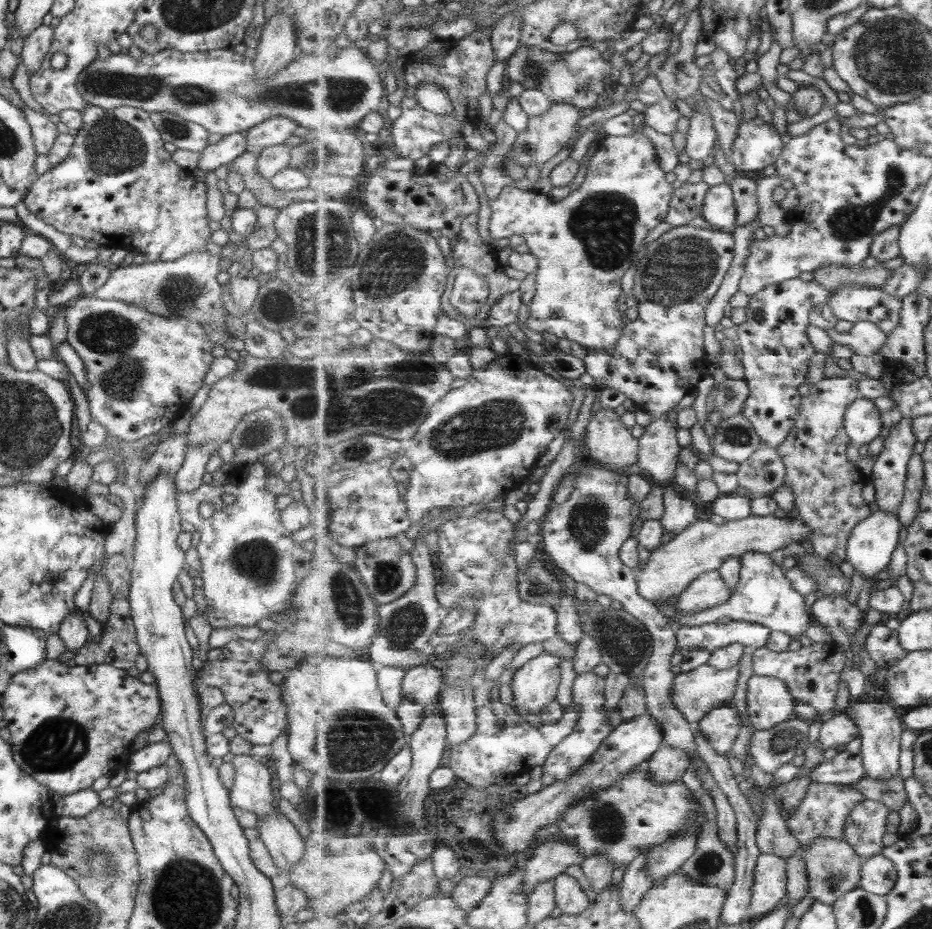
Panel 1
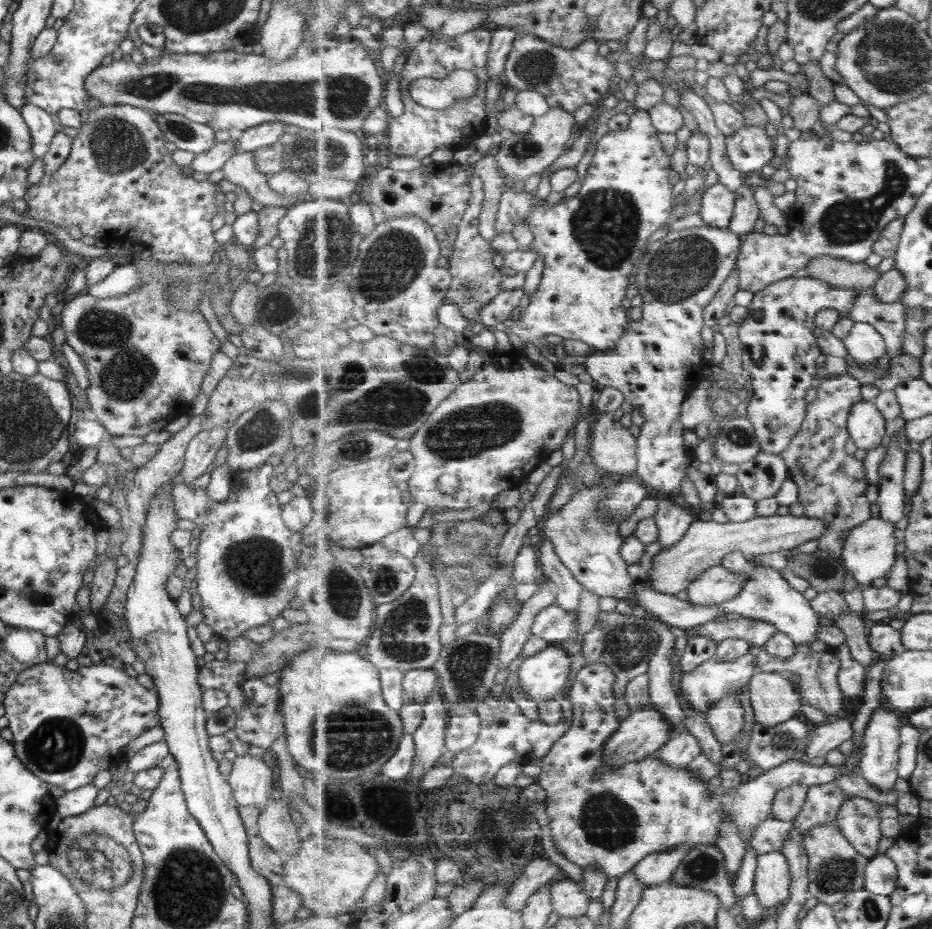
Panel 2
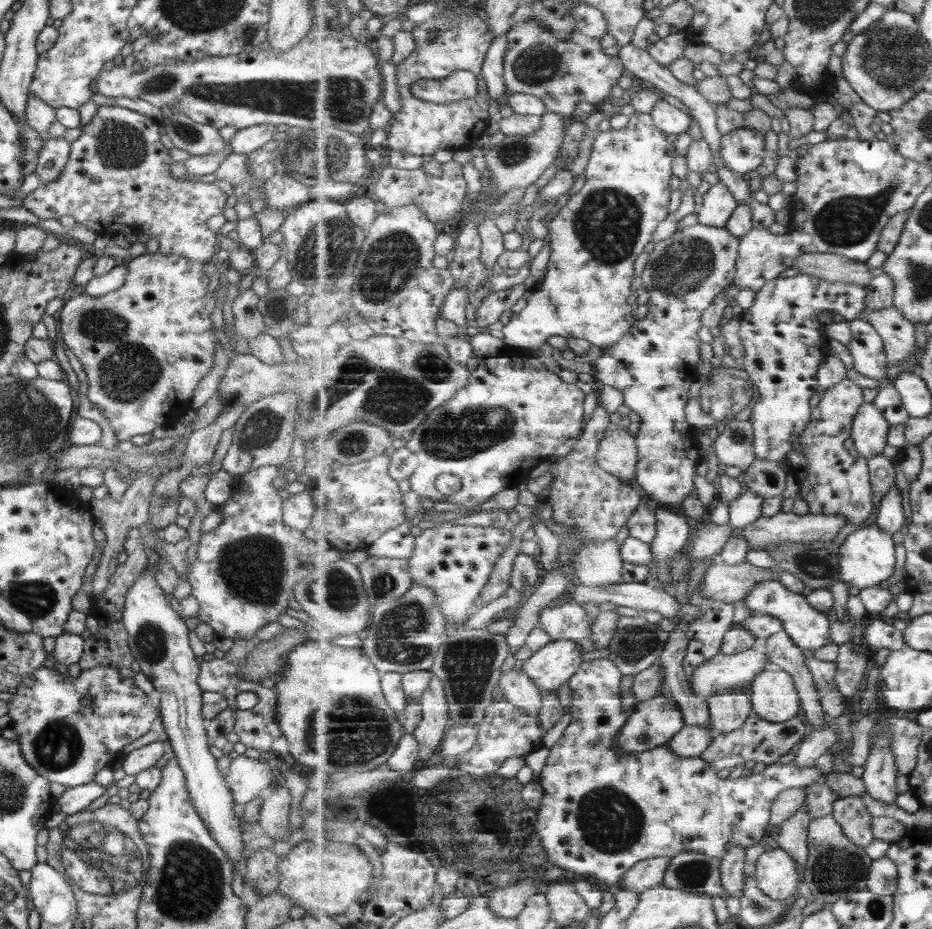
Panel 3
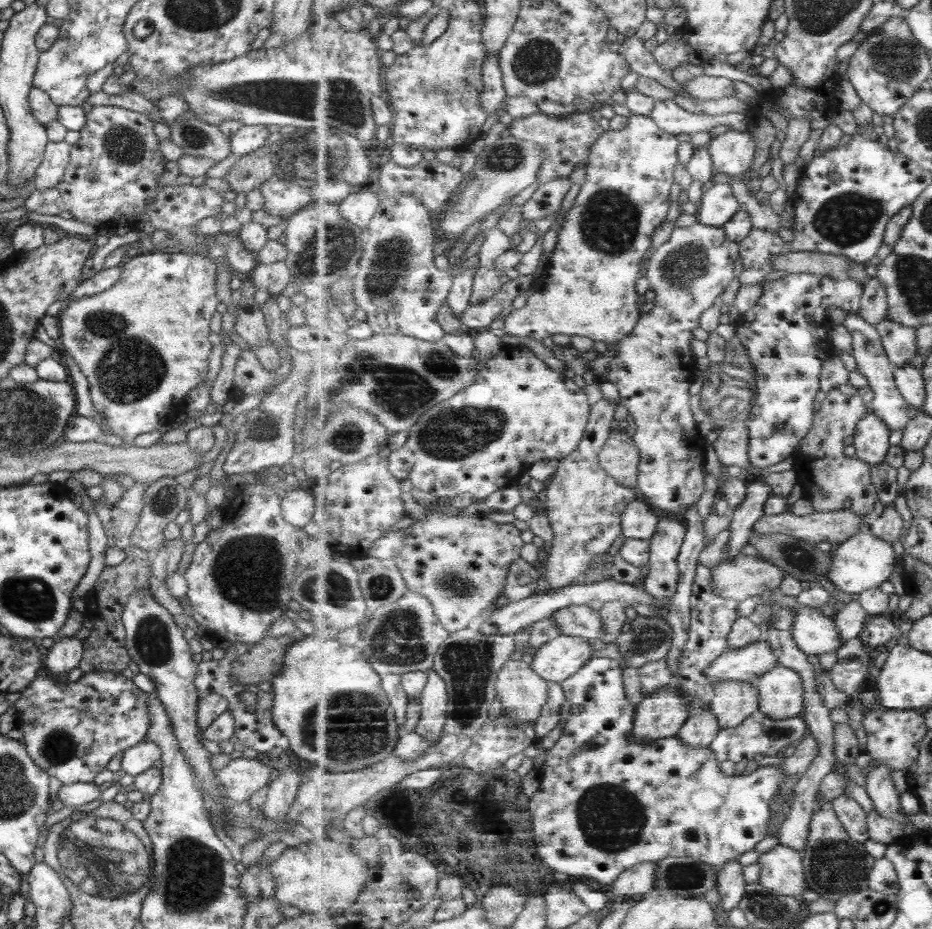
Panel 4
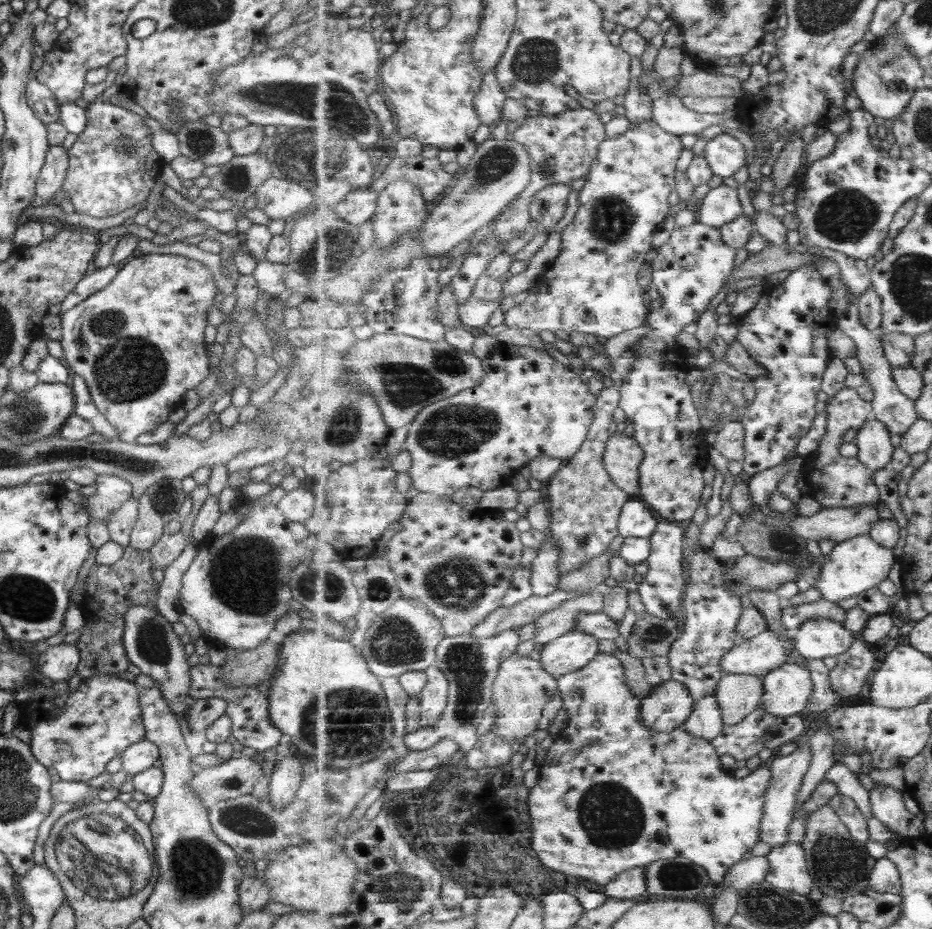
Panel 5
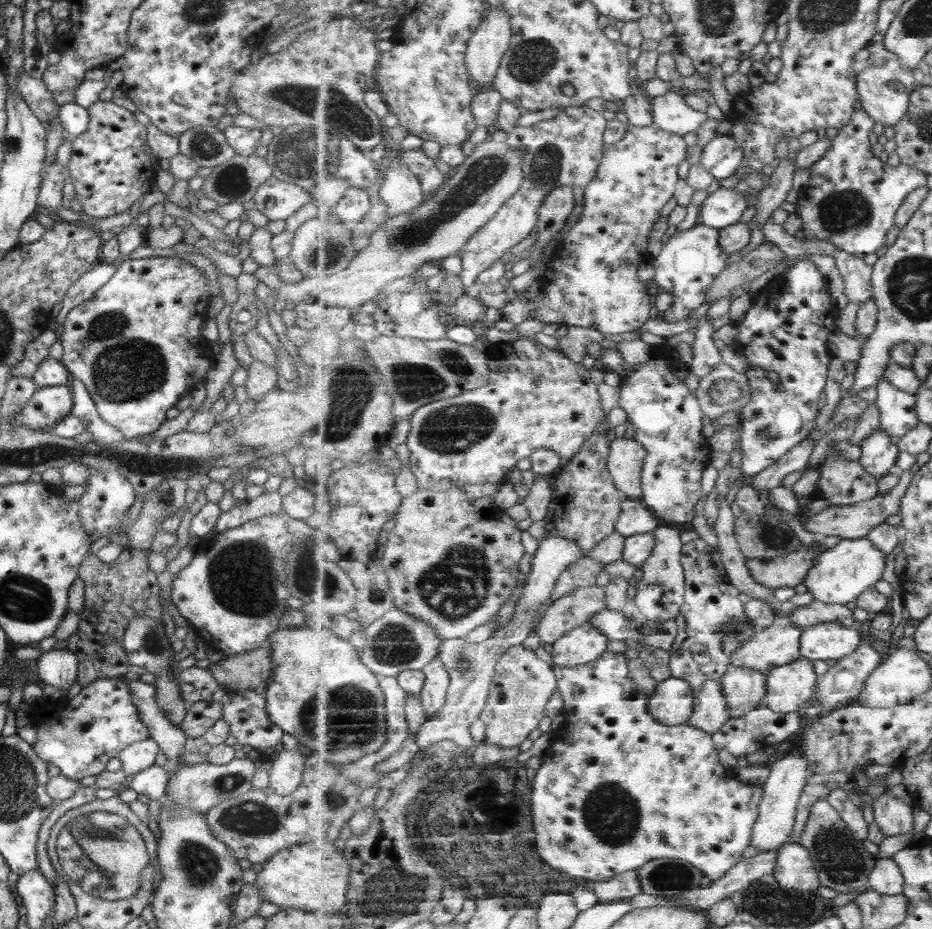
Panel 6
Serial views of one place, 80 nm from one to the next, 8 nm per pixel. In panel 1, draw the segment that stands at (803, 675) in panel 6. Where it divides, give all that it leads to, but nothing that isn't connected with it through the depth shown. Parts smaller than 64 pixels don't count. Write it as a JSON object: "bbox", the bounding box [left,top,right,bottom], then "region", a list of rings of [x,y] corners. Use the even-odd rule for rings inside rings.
{"bbox":[747,674,800,730],"region":[[[753,674],[747,684],[747,713],[751,725],[755,730],[769,730],[780,722],[785,722],[795,716],[795,704],[800,702],[791,694],[789,687],[781,679],[773,676],[758,676]]]}

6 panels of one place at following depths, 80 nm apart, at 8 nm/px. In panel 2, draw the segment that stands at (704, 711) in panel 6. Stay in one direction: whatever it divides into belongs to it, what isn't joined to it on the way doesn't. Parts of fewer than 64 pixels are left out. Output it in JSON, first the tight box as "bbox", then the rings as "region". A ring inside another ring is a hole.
{"bbox":[656,730,703,768],"region":[[[685,730],[675,732],[670,741],[656,752],[656,755],[664,762],[686,768],[701,753],[703,753],[701,742],[694,734]]]}

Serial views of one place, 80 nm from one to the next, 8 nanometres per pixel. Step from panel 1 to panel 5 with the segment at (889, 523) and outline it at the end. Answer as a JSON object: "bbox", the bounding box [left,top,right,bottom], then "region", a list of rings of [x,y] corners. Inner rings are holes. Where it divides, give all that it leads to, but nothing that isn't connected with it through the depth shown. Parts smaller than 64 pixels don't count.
{"bbox":[811,535,898,602],"region":[[[869,535],[859,536],[837,543],[833,550],[824,556],[824,563],[819,573],[820,578],[811,582],[823,593],[825,599],[839,602],[843,598],[858,597],[866,590],[875,589],[883,580],[889,578],[889,572],[896,561],[898,560],[893,550],[881,546]]]}

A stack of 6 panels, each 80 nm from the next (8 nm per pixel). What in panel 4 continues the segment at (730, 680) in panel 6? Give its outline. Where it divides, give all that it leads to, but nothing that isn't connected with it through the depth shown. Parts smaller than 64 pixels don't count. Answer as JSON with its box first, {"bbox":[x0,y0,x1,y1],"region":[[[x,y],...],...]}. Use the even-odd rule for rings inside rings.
{"bbox":[709,681,760,729],"region":[[[718,681],[715,696],[709,703],[723,729],[742,725],[747,717],[760,710],[756,681]]]}

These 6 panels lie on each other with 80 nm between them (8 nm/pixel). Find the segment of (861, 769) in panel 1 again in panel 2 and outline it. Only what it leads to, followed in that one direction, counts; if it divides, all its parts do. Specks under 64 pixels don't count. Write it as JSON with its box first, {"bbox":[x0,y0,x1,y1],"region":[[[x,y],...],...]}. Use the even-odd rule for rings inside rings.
{"bbox":[537,658,886,881],"region":[[[603,658],[585,664],[569,689],[574,710],[571,726],[543,758],[537,780],[546,791],[545,811],[551,819],[553,845],[581,870],[595,870],[605,874],[605,878],[618,881],[650,854],[677,845],[689,845],[694,849],[705,843],[716,844],[722,834],[722,824],[727,821],[740,830],[743,840],[751,840],[759,824],[773,813],[774,798],[779,790],[795,784],[819,786],[835,781],[842,774],[859,773],[861,757],[857,754],[864,744],[864,731],[870,716],[879,707],[886,661],[877,658],[868,669],[862,697],[864,704],[851,723],[853,747],[842,765],[812,766],[791,759],[739,786],[723,787],[721,795],[709,794],[707,780],[696,776],[688,766],[682,768],[664,762],[656,753],[639,762],[608,766],[604,760],[605,744],[622,724],[615,714],[617,675]]]}

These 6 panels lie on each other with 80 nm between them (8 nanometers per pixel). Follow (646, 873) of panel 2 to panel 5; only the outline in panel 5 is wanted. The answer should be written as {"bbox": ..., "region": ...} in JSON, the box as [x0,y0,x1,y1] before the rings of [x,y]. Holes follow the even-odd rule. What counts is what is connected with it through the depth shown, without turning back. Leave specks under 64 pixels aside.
{"bbox":[603,867,647,900],"region":[[[637,867],[619,874],[618,878],[609,885],[603,886],[606,898],[629,900],[647,892],[645,882],[645,867]]]}

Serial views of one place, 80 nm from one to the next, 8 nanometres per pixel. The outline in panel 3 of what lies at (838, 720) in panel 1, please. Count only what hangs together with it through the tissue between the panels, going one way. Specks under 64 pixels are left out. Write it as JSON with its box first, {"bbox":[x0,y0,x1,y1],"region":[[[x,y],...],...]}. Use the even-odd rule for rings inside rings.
{"bbox":[792,728,839,767],"region":[[[833,728],[816,729],[799,744],[792,762],[800,767],[814,767],[817,758],[823,756],[823,753],[829,752],[829,748],[835,746],[838,740],[839,734]]]}

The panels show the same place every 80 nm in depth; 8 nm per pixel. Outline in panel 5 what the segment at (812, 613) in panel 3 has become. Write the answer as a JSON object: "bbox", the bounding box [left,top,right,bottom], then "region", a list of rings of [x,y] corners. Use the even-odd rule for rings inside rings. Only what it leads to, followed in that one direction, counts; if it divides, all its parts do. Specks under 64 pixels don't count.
{"bbox":[793,618,861,659],"region":[[[812,618],[804,622],[793,637],[797,652],[808,659],[822,659],[846,653],[853,641],[861,636],[841,623],[826,618]]]}

